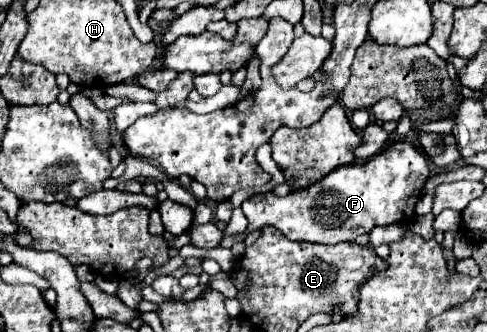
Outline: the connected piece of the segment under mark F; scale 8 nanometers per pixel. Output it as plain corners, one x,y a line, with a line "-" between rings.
395,143
365,163
353,163
329,173
321,183
307,189
277,197
271,191
253,195
243,201
243,213
249,221
247,233
277,227
291,241
311,241
335,245
353,241
361,233
369,233
377,225
409,221
415,215
415,203
423,195
429,165
423,153
411,143

